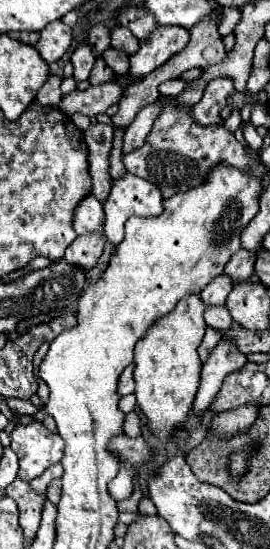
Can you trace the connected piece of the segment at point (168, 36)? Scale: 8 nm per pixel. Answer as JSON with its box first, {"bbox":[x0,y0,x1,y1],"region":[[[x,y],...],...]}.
{"bbox":[128,26,190,78],"region":[[[158,26],[154,36],[140,42],[140,50],[130,56],[128,76],[144,78],[160,68],[174,54],[184,50],[190,40],[190,32],[180,26]]]}

